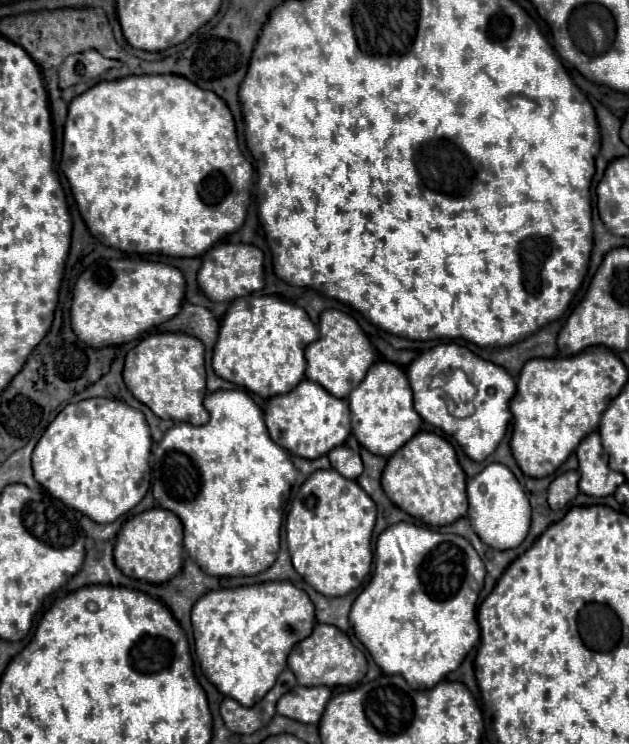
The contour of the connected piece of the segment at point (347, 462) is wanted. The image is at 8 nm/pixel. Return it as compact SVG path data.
M336 446L328 452L330 464L334 470L338 470L340 474L344 474L344 478L352 478L356 480L362 474L362 460L360 454L354 452L348 446Z

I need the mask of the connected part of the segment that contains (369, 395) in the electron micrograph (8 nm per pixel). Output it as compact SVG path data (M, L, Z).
M378 360L370 366L364 380L348 396L352 412L352 432L358 442L372 454L390 458L404 442L408 442L422 424L422 418L412 406L412 390L408 378L400 366L394 362Z

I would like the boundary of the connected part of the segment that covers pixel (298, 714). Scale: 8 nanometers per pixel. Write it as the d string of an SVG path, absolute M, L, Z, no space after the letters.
M294 686L278 700L276 712L304 724L318 724L330 696L328 686Z

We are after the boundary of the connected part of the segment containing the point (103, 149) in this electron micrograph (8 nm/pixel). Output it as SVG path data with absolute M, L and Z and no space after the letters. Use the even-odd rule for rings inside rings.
M144 74L144 76L126 76L112 82L98 82L90 90L76 96L70 102L68 120L64 126L64 146L62 146L60 168L70 182L78 210L88 230L92 232L92 236L96 236L102 244L118 248L128 254L134 254L134 252L136 254L164 254L164 256L176 256L176 258L202 256L212 244L220 242L222 236L232 234L242 226L246 218L250 186L252 186L252 164L244 158L244 154L238 148L234 120L226 102L212 90L206 92L194 82L190 82L188 78L178 76L178 74L150 74L150 76Z

